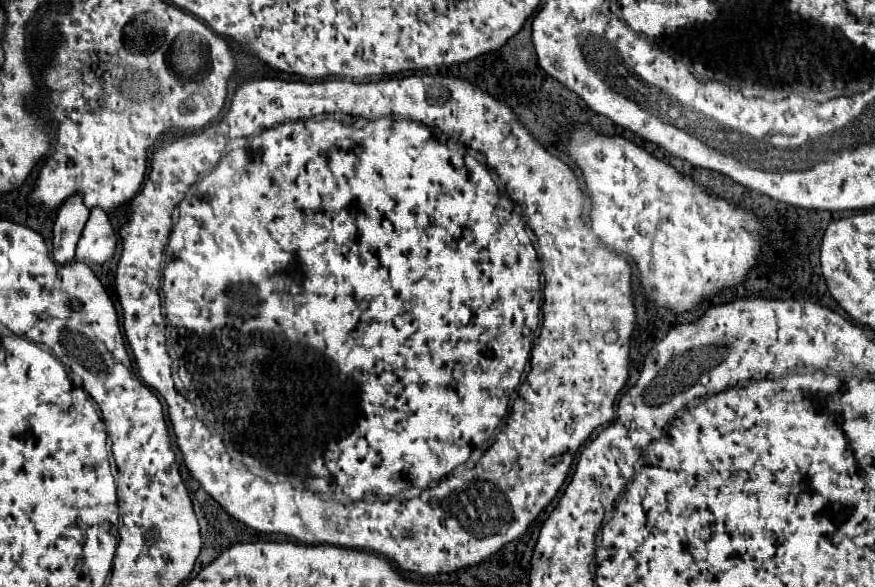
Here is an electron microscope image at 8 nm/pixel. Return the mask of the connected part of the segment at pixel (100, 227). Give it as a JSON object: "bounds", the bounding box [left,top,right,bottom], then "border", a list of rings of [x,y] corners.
{"bounds":[76,208,116,264],"border":[[[92,208],[76,248],[76,258],[104,264],[114,256],[114,250],[116,250],[116,234],[106,212],[102,208]]]}

